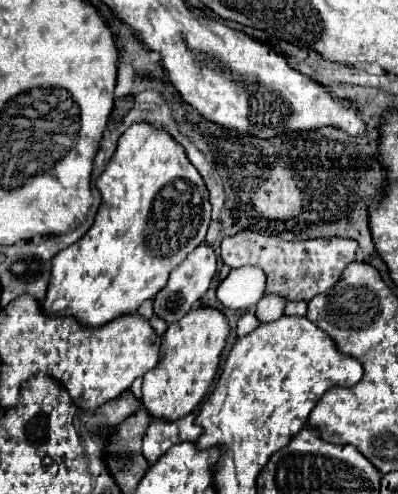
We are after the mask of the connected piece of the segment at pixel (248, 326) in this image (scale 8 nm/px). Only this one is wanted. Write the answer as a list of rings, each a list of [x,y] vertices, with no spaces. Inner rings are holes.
[[[246,312],[240,320],[238,320],[238,326],[236,326],[236,334],[238,336],[246,336],[248,332],[252,332],[256,326],[258,326],[258,318],[252,314],[252,312]]]

